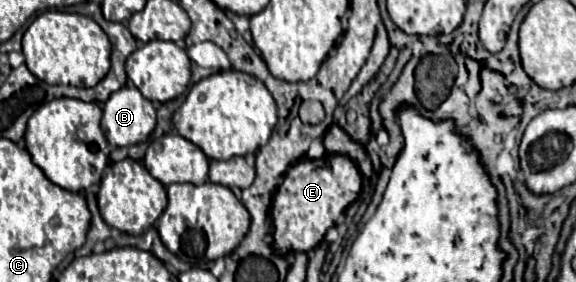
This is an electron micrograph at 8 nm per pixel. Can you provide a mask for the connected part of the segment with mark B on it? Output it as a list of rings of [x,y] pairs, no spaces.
[[[124,86],[104,104],[102,132],[112,146],[146,142],[156,126],[156,108],[138,88]]]

